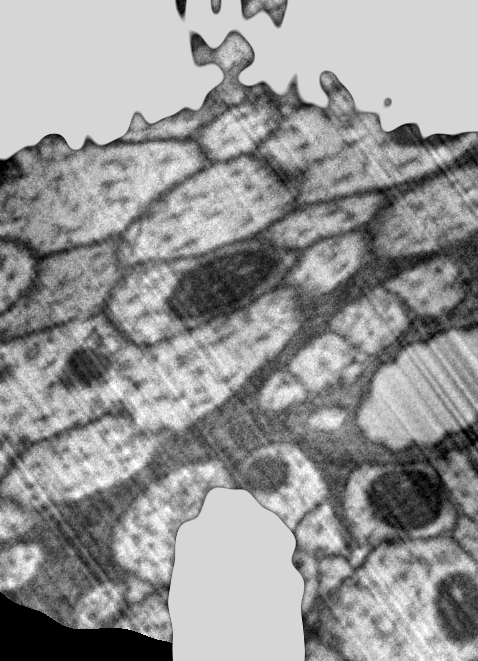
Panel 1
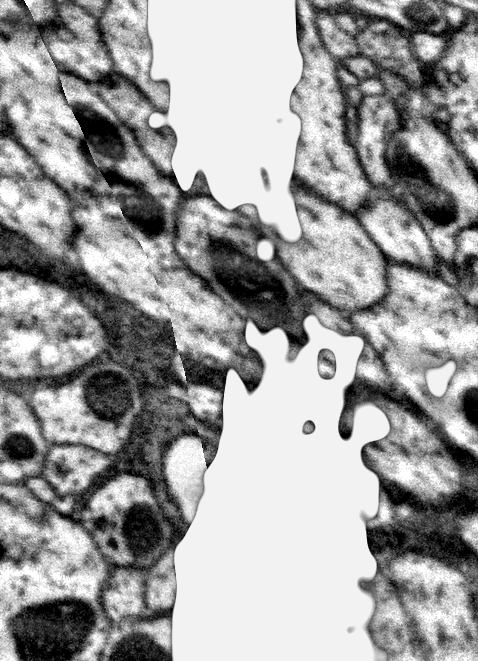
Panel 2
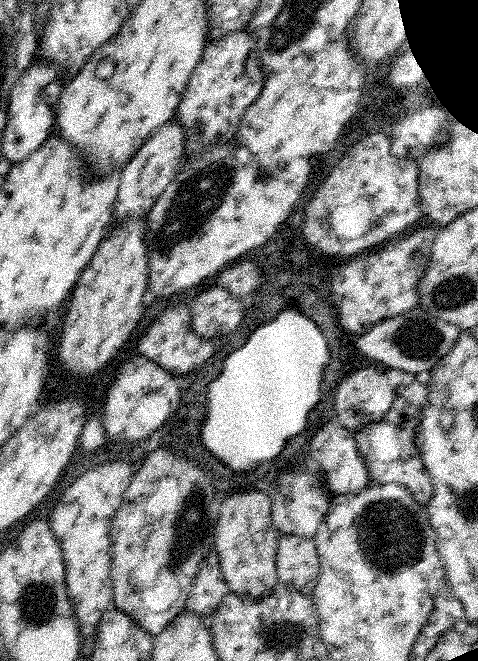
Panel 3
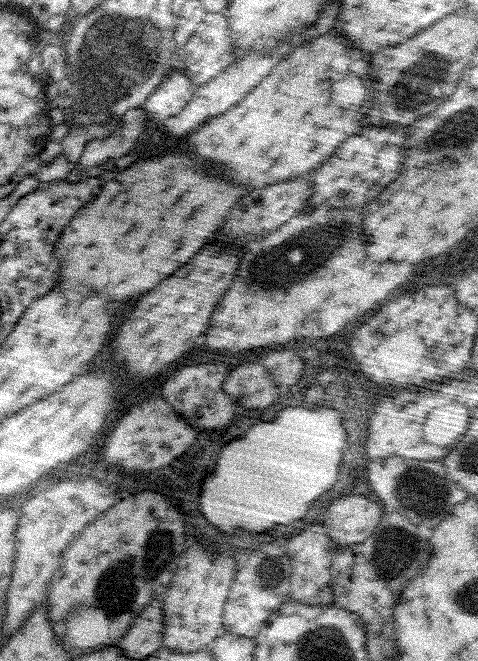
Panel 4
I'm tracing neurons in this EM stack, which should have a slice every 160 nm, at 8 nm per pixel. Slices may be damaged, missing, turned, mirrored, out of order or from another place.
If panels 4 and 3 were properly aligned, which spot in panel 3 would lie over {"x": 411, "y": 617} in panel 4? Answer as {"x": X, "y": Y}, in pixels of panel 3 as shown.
{"x": 456, "y": 456}

